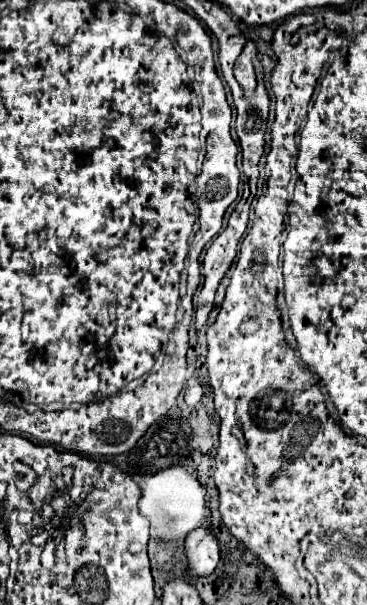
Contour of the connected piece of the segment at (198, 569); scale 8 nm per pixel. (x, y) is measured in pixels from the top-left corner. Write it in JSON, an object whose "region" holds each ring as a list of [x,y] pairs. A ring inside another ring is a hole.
{"region":[[[195,528],[185,540],[189,570],[195,574],[211,574],[219,564],[219,542],[211,528]]]}

